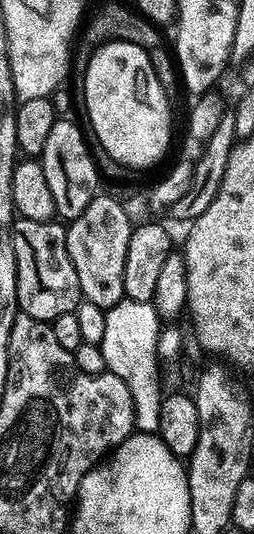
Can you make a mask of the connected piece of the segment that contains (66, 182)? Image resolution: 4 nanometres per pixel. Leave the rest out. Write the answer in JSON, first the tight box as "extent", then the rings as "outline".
{"extent":[40,118,99,222],"outline":[[[58,118],[55,126],[51,126],[51,135],[47,137],[47,146],[43,146],[40,154],[40,162],[43,166],[43,174],[47,174],[47,183],[51,195],[55,198],[55,210],[62,221],[68,222],[79,218],[83,210],[98,195],[97,176],[99,169],[94,153],[89,153],[85,145],[85,136],[77,124],[72,124],[72,119]]]}

